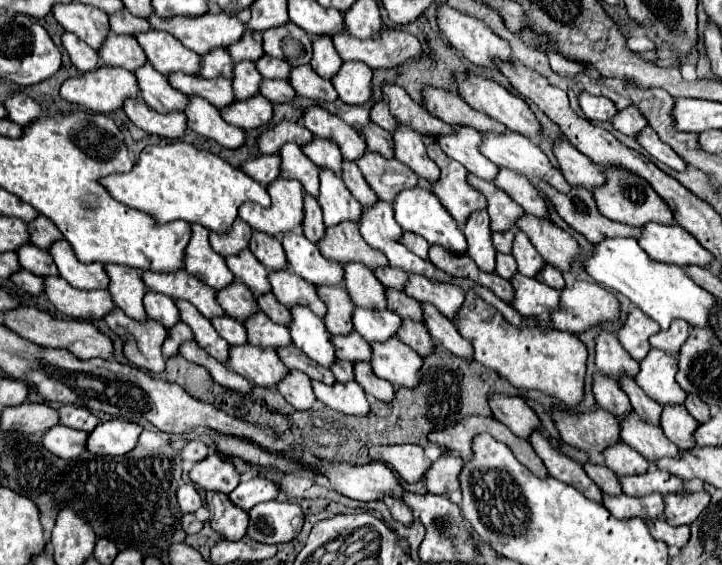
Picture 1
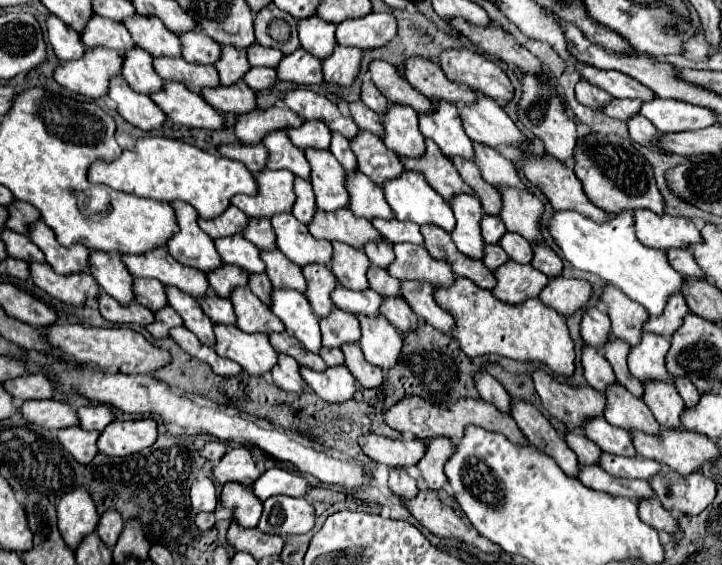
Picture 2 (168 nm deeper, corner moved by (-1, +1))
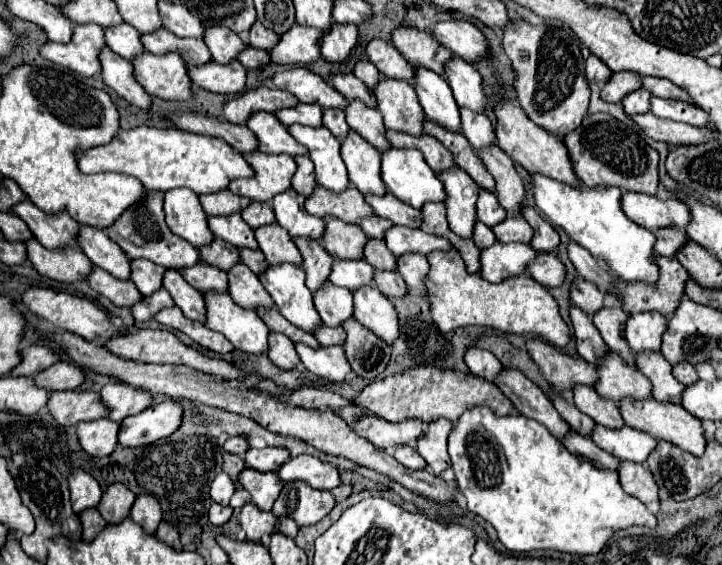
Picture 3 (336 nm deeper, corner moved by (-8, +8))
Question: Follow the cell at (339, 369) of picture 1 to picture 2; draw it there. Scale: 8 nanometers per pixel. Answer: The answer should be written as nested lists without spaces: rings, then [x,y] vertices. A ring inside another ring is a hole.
[[[322,347],[320,357],[324,359],[324,363],[326,363],[328,367],[344,365],[344,355],[342,355],[342,351],[340,351],[340,349],[326,349],[326,347]]]

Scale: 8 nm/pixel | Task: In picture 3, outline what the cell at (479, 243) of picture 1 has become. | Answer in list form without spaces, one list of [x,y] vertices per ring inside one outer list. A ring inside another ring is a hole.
[[[459,166],[439,172],[439,178],[445,188],[445,206],[447,206],[449,228],[459,236],[471,238],[473,226],[477,222],[475,202],[477,202],[479,186]]]

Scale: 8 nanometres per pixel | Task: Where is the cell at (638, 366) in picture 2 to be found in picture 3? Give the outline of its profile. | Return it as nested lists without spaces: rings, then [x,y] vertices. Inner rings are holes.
[[[639,312],[631,314],[625,322],[625,340],[633,352],[659,350],[661,334],[665,332],[667,318],[659,312]]]

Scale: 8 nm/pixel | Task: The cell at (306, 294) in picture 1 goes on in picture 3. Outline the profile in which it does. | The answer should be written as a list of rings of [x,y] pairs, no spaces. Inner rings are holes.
[[[277,222],[265,224],[255,228],[255,238],[259,242],[259,248],[265,254],[265,260],[275,266],[281,262],[291,262],[291,264],[301,264],[301,254],[285,228],[281,228]]]

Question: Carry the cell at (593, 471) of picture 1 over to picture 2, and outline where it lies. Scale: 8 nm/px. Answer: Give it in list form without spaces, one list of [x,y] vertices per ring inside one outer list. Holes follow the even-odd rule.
[[[570,431],[570,433],[566,433],[566,443],[568,443],[568,447],[576,453],[576,457],[578,457],[578,461],[580,461],[582,467],[600,465],[600,455],[602,455],[602,451],[600,451],[590,439],[586,439],[586,437]]]

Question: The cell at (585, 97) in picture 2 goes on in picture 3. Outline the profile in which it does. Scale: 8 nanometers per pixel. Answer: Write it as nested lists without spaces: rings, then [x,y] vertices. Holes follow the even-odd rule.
[[[589,56],[587,58],[587,80],[597,80],[597,82],[605,82],[605,80],[609,80],[609,74],[611,74],[611,70],[609,70],[609,66],[605,64],[605,62],[601,62],[597,56]]]

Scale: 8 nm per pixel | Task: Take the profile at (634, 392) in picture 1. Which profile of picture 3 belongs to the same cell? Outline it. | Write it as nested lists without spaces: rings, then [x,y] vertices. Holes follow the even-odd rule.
[[[605,306],[591,316],[593,326],[601,332],[601,338],[605,340],[607,348],[611,348],[613,352],[619,352],[629,364],[633,364],[635,356],[629,350],[629,344],[625,344],[625,336],[623,336],[623,326],[627,318],[629,316],[621,312],[621,308],[617,306]]]

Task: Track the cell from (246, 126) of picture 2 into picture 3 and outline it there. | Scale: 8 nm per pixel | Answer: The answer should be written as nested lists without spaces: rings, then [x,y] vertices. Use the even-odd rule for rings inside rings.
[[[259,86],[259,88],[251,88],[239,94],[233,100],[227,100],[223,104],[223,118],[233,124],[245,124],[245,120],[257,110],[275,112],[281,108],[293,108],[295,104],[299,104],[299,100],[291,92]]]

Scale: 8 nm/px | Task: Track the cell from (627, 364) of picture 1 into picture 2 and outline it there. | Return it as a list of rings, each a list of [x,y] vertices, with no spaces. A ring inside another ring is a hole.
[[[588,309],[582,317],[582,339],[586,345],[604,349],[610,339],[610,319],[598,309]]]

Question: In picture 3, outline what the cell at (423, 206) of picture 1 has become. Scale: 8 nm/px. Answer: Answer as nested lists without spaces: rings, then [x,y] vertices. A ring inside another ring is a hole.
[[[389,148],[381,154],[381,180],[385,182],[387,190],[397,196],[401,202],[421,208],[425,202],[443,202],[445,190],[437,174],[427,166],[423,154],[417,148]]]

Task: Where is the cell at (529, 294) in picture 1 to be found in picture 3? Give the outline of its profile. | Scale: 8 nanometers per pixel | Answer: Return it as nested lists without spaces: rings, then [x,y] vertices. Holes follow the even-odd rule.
[[[495,242],[493,246],[481,250],[479,274],[487,282],[501,282],[507,276],[519,276],[525,272],[525,264],[533,260],[535,254],[537,252],[523,242]]]

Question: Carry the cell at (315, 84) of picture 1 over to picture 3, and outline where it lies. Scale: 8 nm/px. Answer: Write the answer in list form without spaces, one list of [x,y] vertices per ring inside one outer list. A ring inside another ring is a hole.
[[[293,24],[289,32],[281,34],[279,42],[271,48],[269,56],[271,62],[281,66],[295,66],[295,64],[307,64],[319,58],[321,50],[321,36],[323,30]]]

